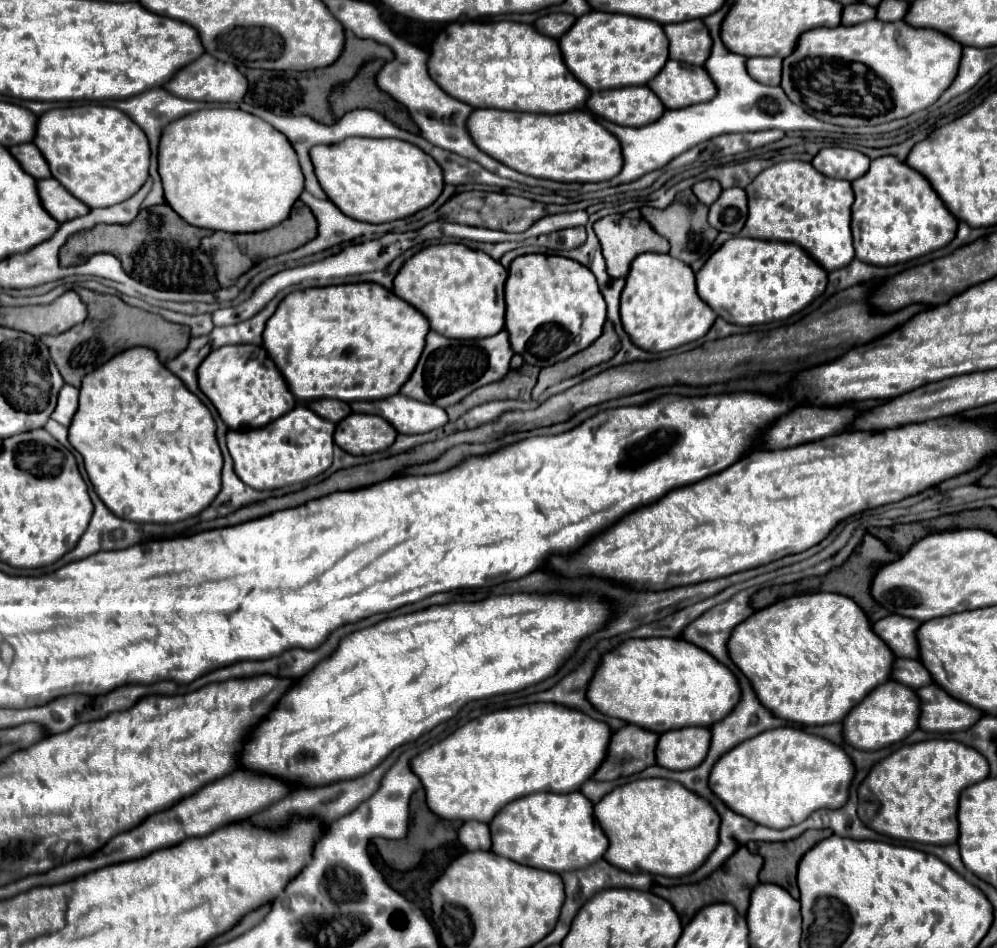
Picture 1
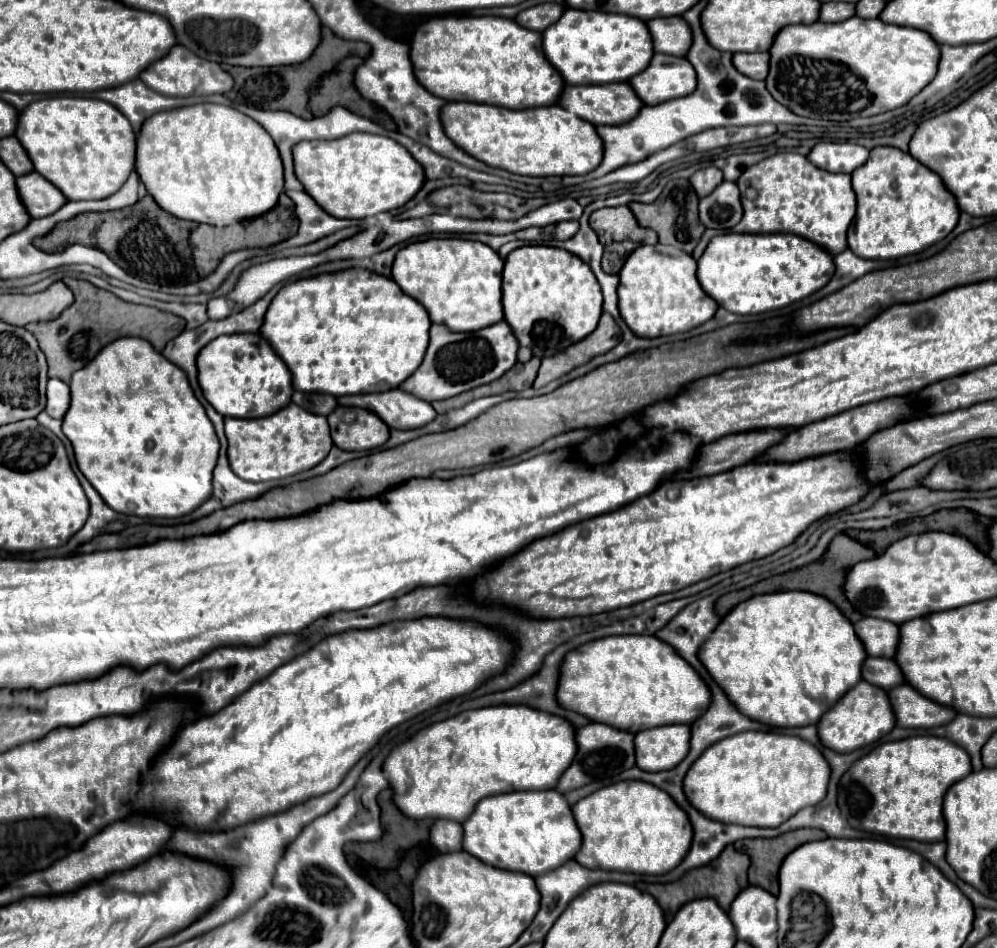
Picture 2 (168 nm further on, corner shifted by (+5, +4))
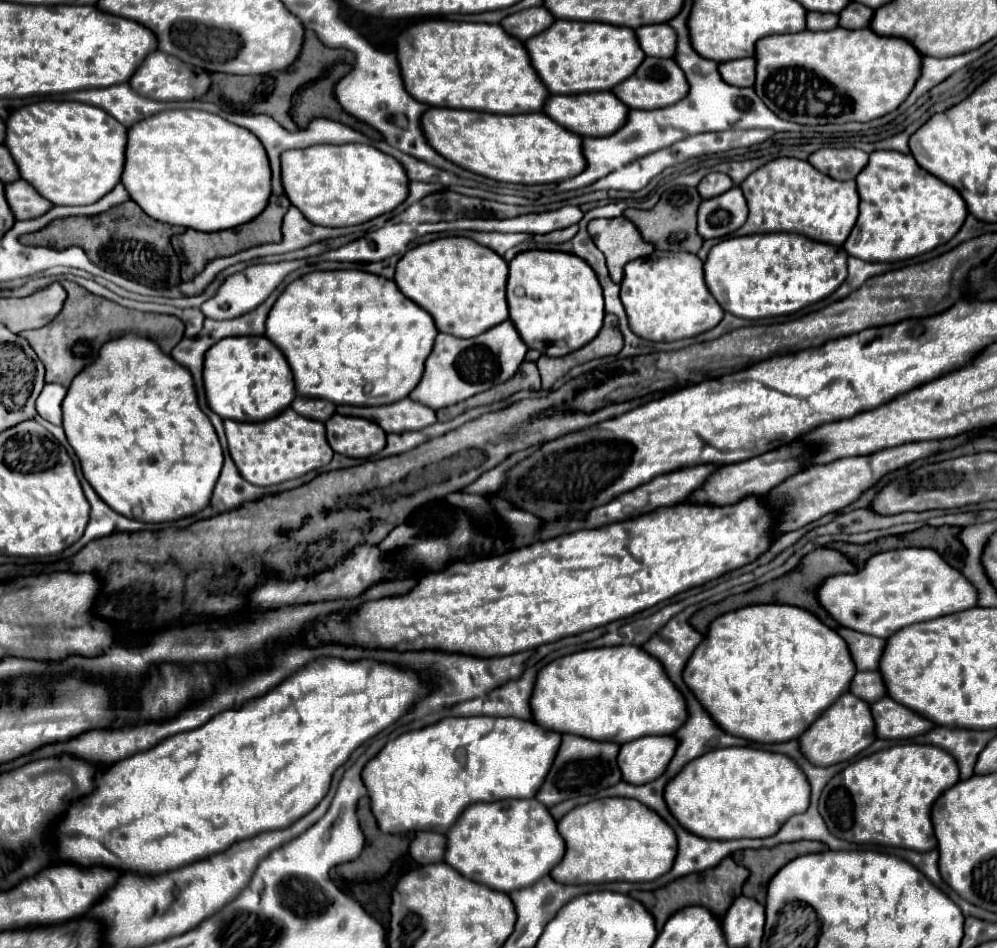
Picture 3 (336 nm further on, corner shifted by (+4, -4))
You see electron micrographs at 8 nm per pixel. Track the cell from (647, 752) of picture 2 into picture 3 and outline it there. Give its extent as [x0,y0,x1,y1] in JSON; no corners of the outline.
[619,736,677,784]

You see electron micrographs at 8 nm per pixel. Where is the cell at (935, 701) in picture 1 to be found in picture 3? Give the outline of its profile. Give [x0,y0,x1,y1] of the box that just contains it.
[871,696,935,740]

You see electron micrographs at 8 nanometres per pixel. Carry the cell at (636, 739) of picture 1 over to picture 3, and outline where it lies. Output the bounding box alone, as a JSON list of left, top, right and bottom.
[535,734,623,808]

